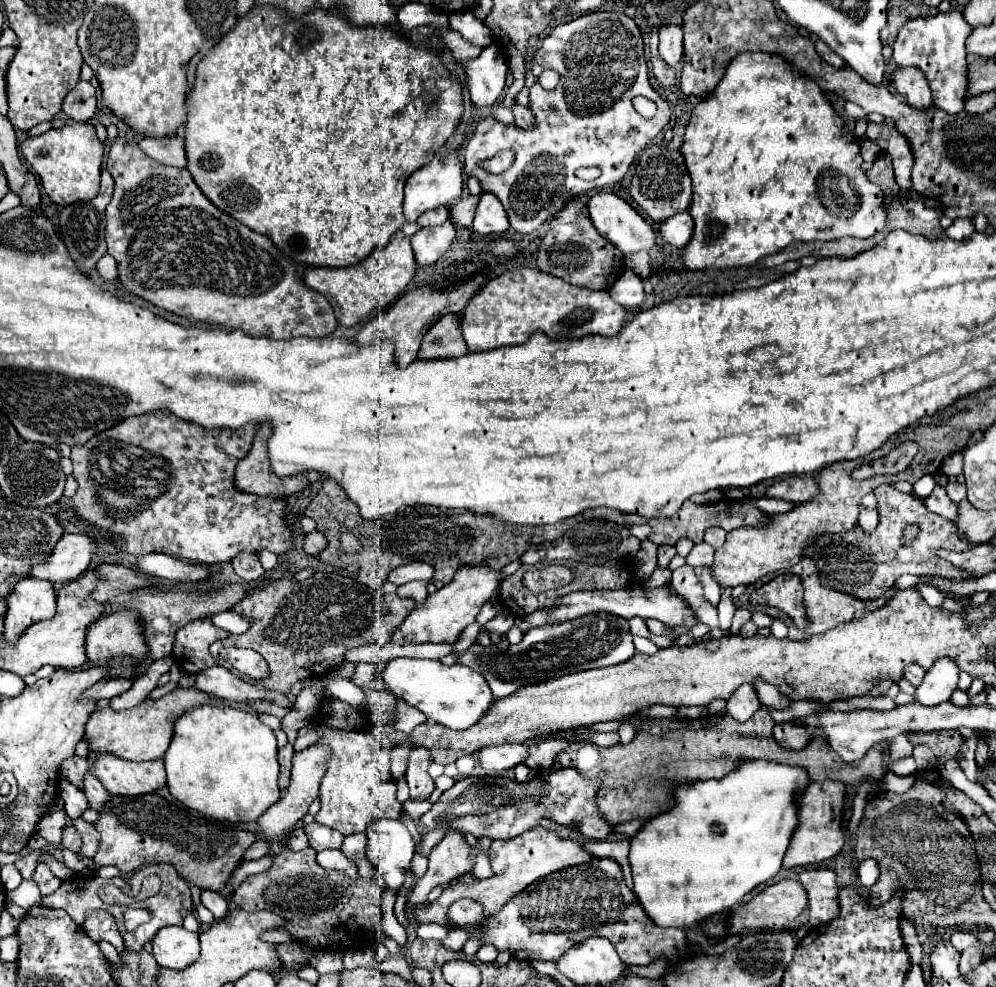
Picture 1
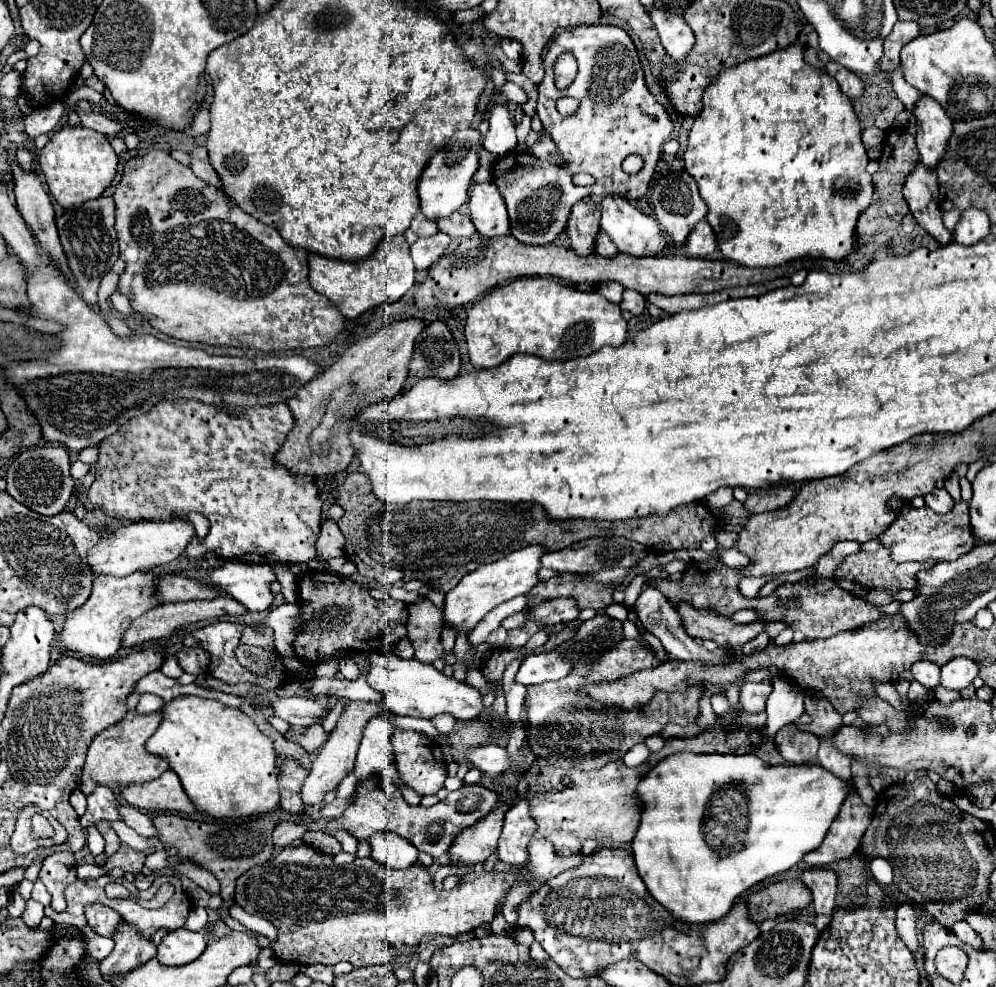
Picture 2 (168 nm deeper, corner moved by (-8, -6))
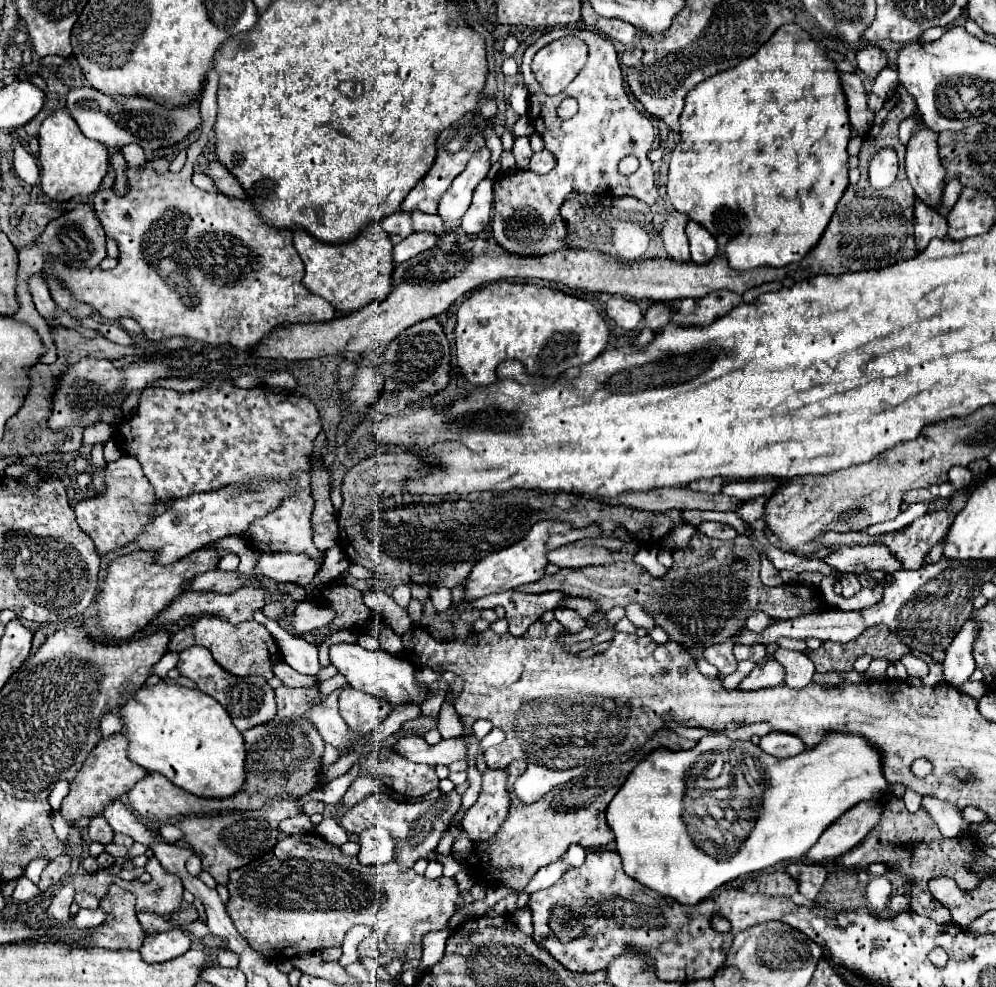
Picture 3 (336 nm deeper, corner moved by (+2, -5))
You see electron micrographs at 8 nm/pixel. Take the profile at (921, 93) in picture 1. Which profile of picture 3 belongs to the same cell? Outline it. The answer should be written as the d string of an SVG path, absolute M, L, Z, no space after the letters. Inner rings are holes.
M922 128L912 136L906 148L906 176L910 186L922 202L940 212L946 170L938 160L938 144L934 132Z

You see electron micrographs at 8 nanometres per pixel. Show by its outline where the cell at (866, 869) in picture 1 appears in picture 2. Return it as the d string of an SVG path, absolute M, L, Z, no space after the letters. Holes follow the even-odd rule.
M874 857L872 863L870 863L870 871L872 871L876 883L880 883L880 885L892 883L892 867L890 867L890 863L886 859Z

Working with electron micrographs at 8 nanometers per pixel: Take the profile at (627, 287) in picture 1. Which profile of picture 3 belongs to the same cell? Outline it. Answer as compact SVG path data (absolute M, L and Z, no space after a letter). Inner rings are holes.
M610 298L606 302L606 314L624 330L634 330L642 320L638 304L634 300L624 300L624 298Z

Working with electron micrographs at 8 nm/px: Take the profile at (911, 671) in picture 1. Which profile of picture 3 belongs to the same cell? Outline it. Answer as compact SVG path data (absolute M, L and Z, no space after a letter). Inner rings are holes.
M912 654L902 656L902 660L900 660L900 662L906 666L906 670L908 670L908 676L910 676L910 678L918 678L918 680L922 680L922 678L928 674L928 664L926 664L924 660L920 660L920 658L916 658L916 656L912 656Z

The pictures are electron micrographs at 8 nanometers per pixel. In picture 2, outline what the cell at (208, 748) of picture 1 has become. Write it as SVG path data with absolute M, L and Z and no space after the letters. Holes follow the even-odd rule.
M184 695L172 699L164 705L164 719L156 733L146 741L146 751L154 755L164 755L170 761L170 769L180 777L184 791L200 813L206 813L214 819L224 817L258 817L278 811L280 807L280 787L278 787L278 769L276 769L276 751L274 741L266 737L256 723L242 713L240 709L230 709L220 701L202 699L196 695Z

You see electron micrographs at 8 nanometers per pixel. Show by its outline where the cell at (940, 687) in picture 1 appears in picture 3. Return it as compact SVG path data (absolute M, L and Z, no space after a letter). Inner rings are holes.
M970 618L960 628L952 644L946 648L946 660L944 660L944 678L952 686L964 684L970 674L974 672L974 658L972 658L972 646L978 636L980 622Z

